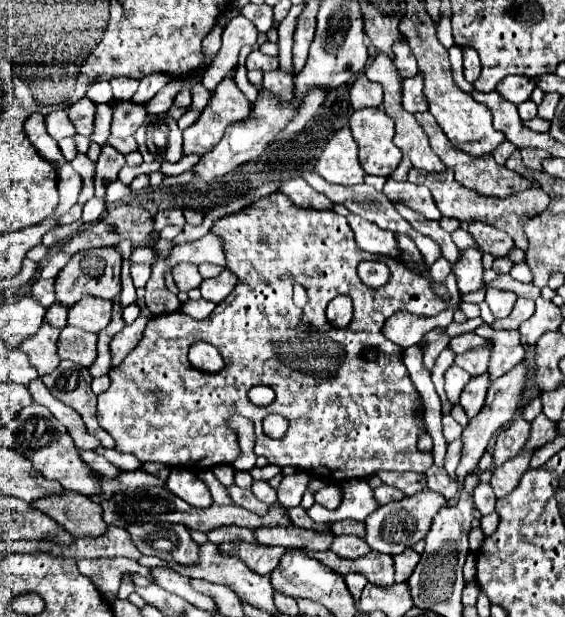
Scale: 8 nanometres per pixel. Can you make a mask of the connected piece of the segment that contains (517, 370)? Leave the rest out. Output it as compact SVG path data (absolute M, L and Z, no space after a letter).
M521 360L511 372L505 372L499 380L495 380L487 392L487 400L485 400L485 406L481 408L481 412L469 420L469 424L465 426L463 434L461 434L461 440L463 440L463 454L461 454L461 464L457 468L457 476L459 476L459 484L463 484L463 478L473 472L477 468L477 462L479 458L483 456L491 436L503 428L507 422L511 422L515 418L515 414L519 412L519 406L521 406L521 398L523 398L523 392L525 392L525 380L527 380L527 364L525 360Z

